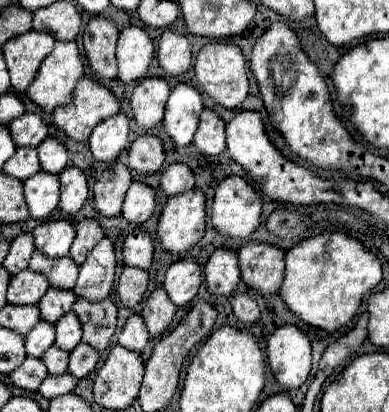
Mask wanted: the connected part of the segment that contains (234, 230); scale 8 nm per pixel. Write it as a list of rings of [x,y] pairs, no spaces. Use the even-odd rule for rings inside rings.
[[[237,174],[223,178],[213,198],[213,226],[221,234],[249,238],[261,222],[261,194]]]

